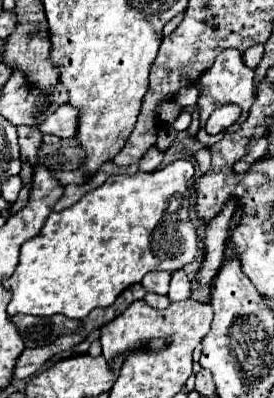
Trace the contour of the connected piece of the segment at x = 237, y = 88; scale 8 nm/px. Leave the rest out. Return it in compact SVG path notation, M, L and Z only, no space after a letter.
M223 50L223 52L217 56L215 64L213 64L207 72L201 74L201 78L199 78L199 82L197 82L197 86L201 88L201 96L199 96L199 100L197 100L197 104L199 104L199 108L201 108L201 110L199 110L201 128L199 128L197 140L199 140L203 146L211 146L211 144L213 144L211 140L207 140L207 138L211 138L211 136L205 132L205 122L207 122L207 118L211 116L211 112L213 112L217 106L237 104L242 110L241 118L239 118L237 124L241 124L241 122L248 117L250 108L253 105L253 100L255 100L255 84L253 84L255 80L253 80L253 74L255 74L255 72L243 64L239 50Z

